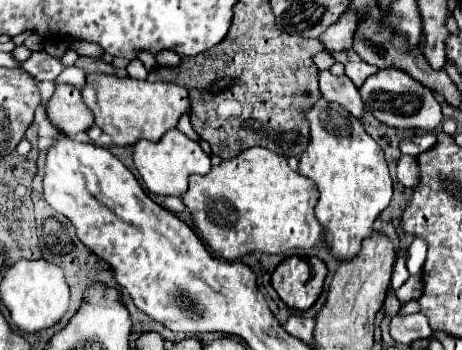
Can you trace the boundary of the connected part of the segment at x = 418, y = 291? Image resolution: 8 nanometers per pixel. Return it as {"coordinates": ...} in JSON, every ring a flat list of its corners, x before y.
{"coordinates":[[410,276,409,279,397,290,395,295,401,304,410,300,417,300,422,295,423,283,421,276]]}

